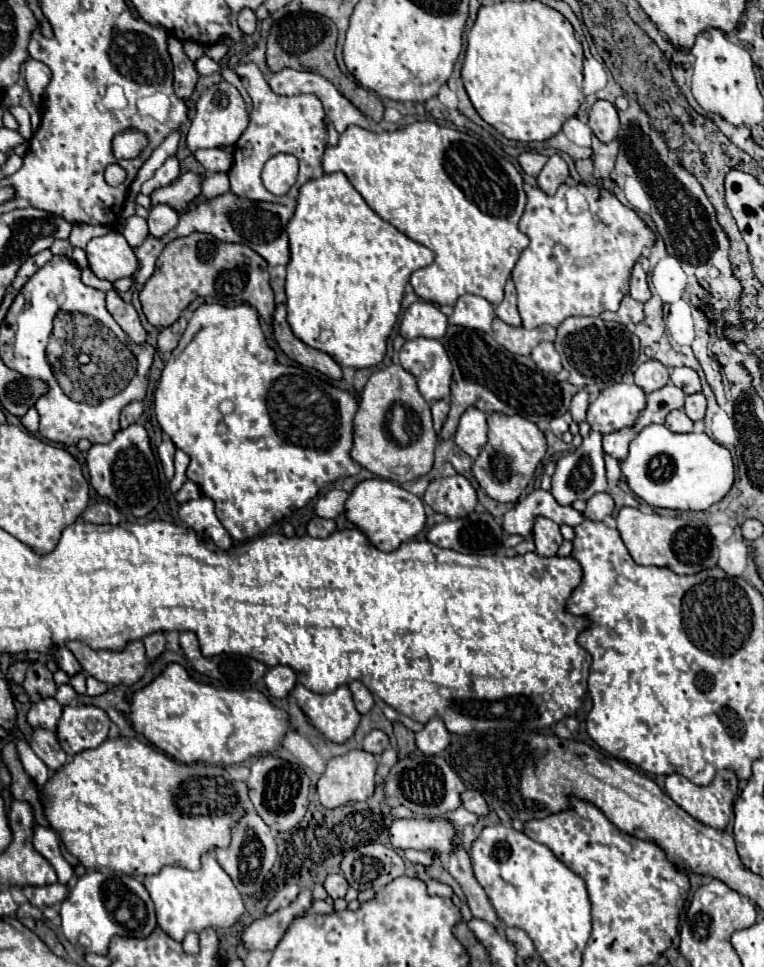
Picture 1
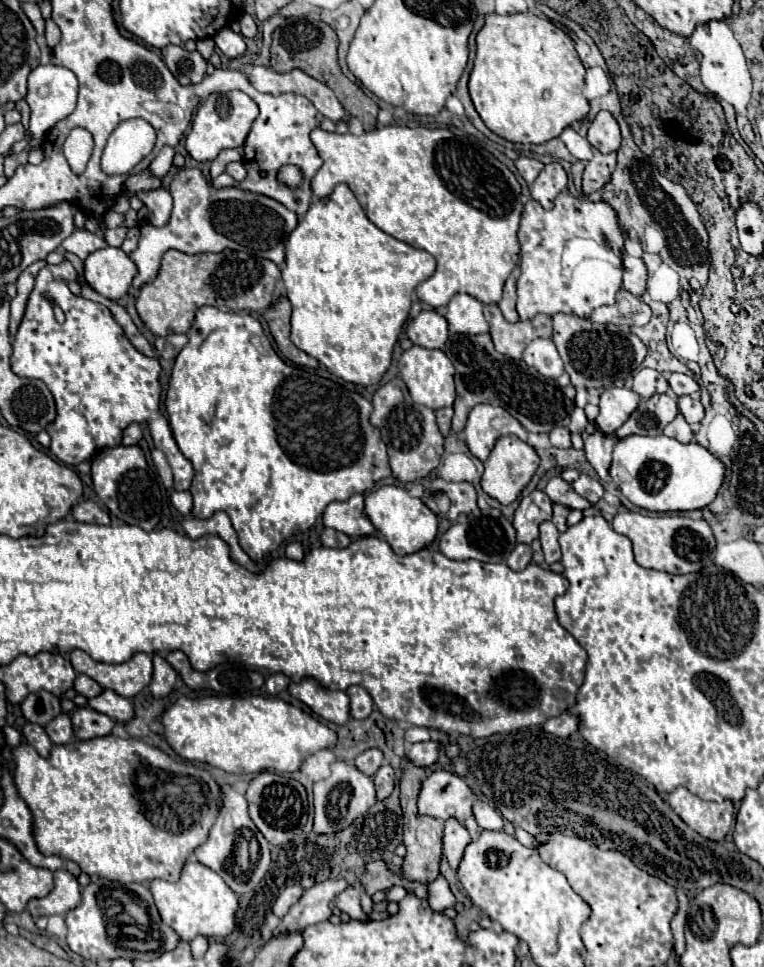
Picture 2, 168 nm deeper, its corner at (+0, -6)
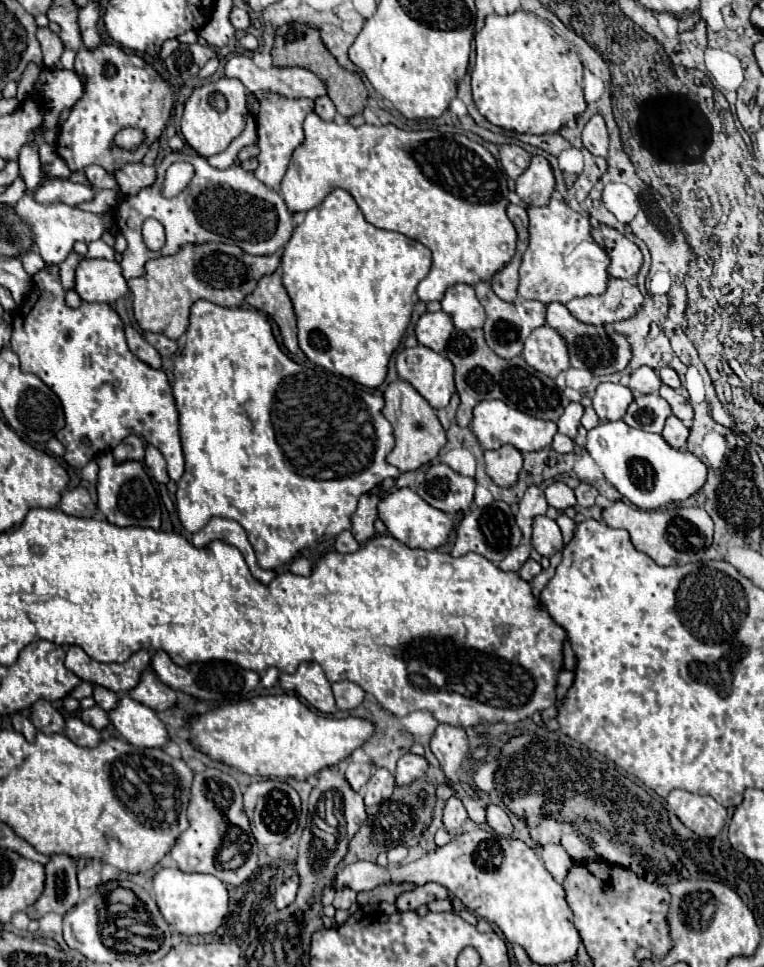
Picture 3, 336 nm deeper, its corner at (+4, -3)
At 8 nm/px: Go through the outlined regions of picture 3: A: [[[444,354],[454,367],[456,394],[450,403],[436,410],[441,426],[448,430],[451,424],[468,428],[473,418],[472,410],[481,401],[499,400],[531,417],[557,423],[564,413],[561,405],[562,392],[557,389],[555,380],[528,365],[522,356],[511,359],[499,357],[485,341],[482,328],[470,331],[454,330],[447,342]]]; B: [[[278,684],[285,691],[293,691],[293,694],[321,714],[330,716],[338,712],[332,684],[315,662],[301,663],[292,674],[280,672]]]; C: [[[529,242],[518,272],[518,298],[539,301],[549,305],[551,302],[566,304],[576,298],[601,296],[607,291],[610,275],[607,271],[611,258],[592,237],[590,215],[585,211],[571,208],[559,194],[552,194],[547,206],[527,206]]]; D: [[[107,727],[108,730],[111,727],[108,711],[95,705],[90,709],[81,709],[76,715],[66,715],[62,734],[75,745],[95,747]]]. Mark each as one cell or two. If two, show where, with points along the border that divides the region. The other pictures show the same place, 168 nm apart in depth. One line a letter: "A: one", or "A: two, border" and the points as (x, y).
A: two, border (457, 393), (459, 401), (455, 409), (455, 422)
B: one
C: one
D: two, border (78, 714), (86, 724), (102, 733)

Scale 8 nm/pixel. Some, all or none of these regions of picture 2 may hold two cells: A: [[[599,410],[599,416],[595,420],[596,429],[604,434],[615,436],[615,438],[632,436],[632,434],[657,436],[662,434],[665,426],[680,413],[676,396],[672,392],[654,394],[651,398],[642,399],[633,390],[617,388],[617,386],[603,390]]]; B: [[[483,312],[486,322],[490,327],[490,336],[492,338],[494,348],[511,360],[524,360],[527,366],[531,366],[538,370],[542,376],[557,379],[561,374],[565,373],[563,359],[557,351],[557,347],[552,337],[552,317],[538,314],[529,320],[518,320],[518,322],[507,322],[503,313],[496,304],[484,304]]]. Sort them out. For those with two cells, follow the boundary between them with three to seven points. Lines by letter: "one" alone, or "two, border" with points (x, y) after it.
A: two, border (641, 398), (636, 407), (613, 433), (614, 435)
B: two, border (550, 339), (545, 336), (535, 337), (523, 349), (522, 358)

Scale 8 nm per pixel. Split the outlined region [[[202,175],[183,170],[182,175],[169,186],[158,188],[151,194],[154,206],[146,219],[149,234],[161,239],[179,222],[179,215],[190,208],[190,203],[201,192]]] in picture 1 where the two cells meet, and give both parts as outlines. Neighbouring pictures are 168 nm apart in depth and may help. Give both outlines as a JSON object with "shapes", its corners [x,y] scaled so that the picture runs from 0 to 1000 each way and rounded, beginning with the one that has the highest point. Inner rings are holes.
{"shapes":[[[[240,176],[238,181],[221,192],[207,194],[198,201],[202,210],[216,211],[233,220],[240,220],[249,215],[249,210],[263,199],[264,181]]],[[[202,210],[191,226],[195,242],[204,247],[211,247],[224,240],[234,230],[236,220],[216,211]]]]}

